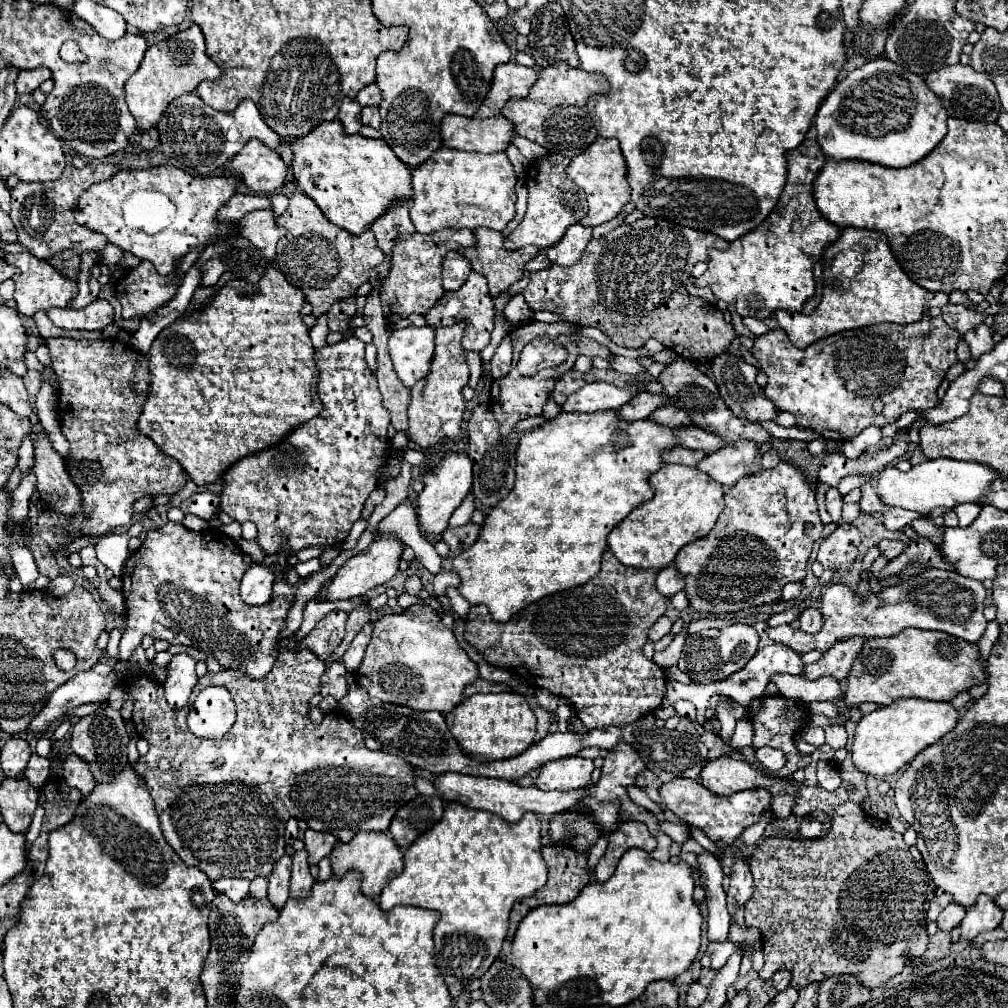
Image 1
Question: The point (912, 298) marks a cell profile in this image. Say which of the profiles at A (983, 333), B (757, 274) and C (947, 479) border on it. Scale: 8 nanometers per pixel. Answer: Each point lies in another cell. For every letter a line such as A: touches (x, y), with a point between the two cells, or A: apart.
A: apart
B: touches (831, 243)
C: apart

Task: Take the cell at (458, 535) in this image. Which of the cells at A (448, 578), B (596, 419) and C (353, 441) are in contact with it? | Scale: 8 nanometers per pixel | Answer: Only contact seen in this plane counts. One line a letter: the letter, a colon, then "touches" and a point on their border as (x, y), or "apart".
A: apart
B: touches (469, 545)
C: apart

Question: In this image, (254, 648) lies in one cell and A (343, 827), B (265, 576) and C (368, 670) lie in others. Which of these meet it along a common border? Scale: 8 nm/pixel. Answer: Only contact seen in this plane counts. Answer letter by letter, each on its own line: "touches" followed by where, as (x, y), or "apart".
A: touches (247, 671)
B: touches (240, 594)
C: apart

